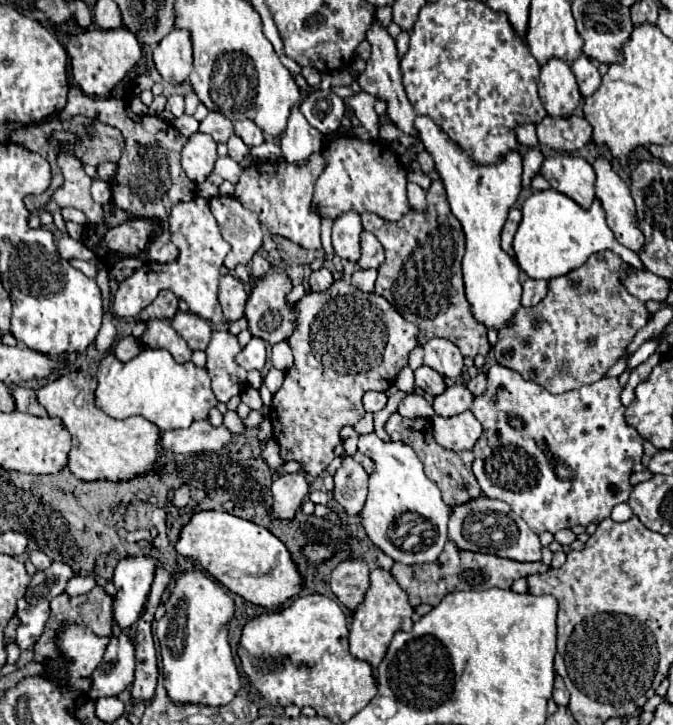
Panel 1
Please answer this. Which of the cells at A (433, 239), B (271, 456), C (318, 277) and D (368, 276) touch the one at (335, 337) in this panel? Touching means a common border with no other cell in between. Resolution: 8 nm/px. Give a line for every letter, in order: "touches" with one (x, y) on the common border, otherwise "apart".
A: touches (400, 314)
B: touches (280, 447)
C: touches (324, 290)
D: touches (359, 289)

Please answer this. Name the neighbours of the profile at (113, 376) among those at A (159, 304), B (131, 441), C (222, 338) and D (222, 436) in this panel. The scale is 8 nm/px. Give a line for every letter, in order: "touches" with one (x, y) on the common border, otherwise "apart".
A: apart
B: touches (119, 418)
C: touches (211, 384)
D: touches (185, 427)

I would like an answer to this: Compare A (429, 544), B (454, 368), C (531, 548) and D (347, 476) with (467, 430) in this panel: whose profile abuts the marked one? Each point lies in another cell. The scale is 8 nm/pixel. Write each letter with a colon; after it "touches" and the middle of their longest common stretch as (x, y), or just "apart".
A: apart
B: apart
C: apart
D: apart

